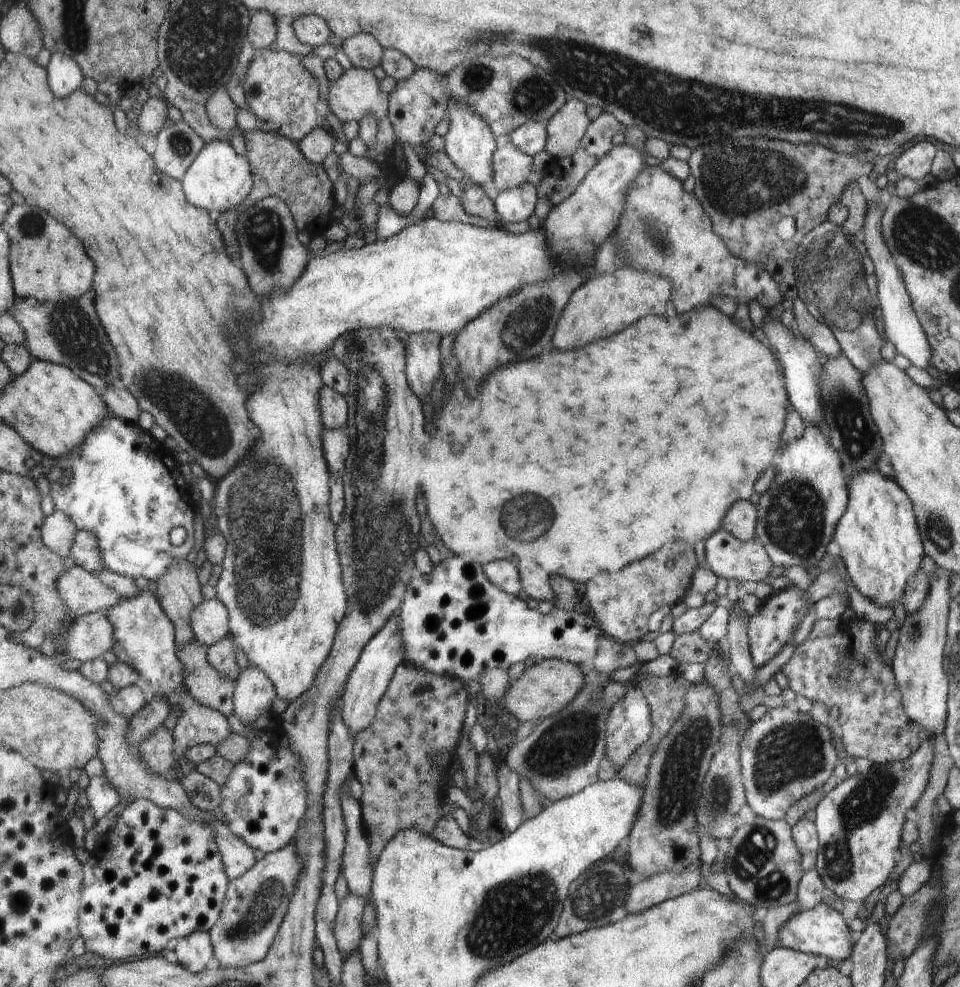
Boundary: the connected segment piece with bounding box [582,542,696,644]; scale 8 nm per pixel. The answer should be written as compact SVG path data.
M670 543L638 562L627 564L622 571L596 574L586 583L582 607L590 613L608 637L634 644L648 632L648 616L660 608L674 604L686 594L690 578L696 570L696 554L690 544Z

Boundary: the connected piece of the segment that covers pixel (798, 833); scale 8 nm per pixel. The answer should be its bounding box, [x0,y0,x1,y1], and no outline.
[792,816,819,871]

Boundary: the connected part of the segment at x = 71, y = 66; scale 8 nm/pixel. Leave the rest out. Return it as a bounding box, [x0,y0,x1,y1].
[48,52,87,98]

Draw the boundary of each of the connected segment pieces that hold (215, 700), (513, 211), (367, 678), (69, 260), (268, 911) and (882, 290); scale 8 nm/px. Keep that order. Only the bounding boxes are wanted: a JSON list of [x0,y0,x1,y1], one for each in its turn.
[[180,640,237,716],[492,181,538,225],[340,615,404,740],[2,204,96,302],[212,841,307,968],[863,206,935,370]]

